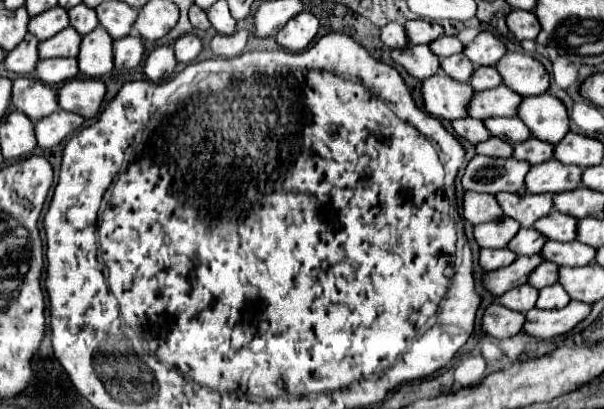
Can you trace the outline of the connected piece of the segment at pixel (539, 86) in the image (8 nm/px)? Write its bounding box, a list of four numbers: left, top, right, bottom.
[495,52,549,96]

